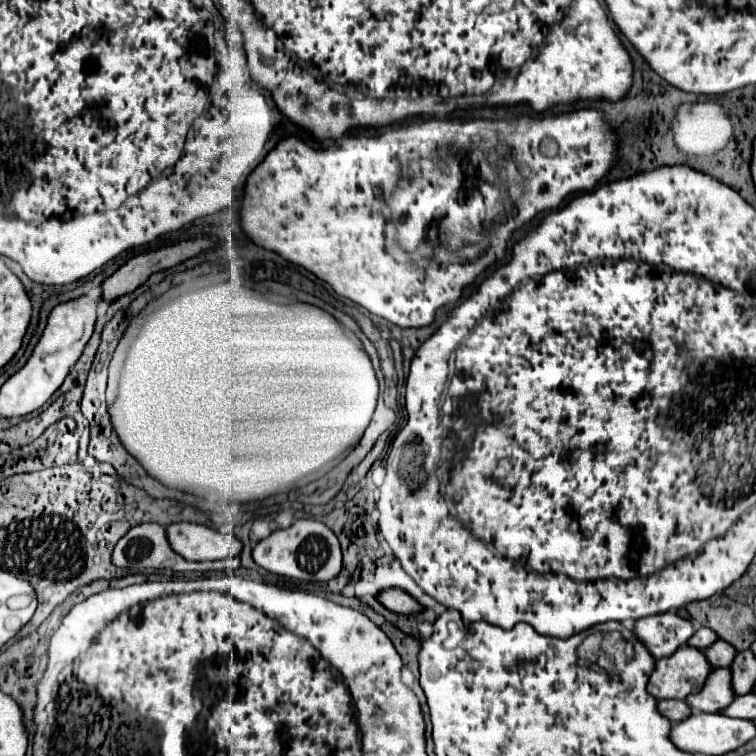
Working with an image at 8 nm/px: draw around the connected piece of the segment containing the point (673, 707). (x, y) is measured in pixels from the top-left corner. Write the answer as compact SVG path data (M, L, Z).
M675 699L657 701L657 711L661 711L661 715L667 717L669 721L673 721L673 723L683 721L685 717L691 715L691 709L683 701L675 701Z

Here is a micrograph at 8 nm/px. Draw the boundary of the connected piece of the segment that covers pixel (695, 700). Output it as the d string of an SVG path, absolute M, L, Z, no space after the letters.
M713 669L707 677L707 683L703 685L703 691L699 691L699 695L691 695L691 699L685 699L685 703L695 713L719 713L733 701L733 697L731 669Z

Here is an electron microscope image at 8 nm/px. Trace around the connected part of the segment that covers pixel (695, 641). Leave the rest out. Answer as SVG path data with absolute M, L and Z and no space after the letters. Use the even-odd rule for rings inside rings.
M701 627L699 631L695 631L695 635L693 635L693 637L691 637L687 643L691 643L691 647L705 649L705 647L709 647L713 641L717 641L717 635L715 635L711 629Z

